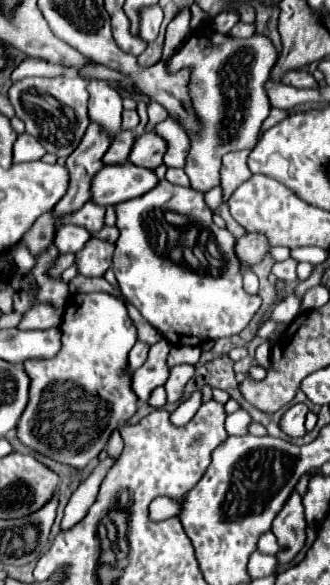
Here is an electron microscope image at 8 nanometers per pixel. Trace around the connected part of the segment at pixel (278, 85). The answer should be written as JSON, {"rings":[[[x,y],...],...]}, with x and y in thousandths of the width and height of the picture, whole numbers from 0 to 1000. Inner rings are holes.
{"rings":[[[815,133],[803,140],[803,154],[809,154],[809,168],[815,168],[821,185],[882,185],[912,174],[942,174],[930,164],[936,161],[930,154],[864,147],[858,140],[839,140],[827,133]]]}

